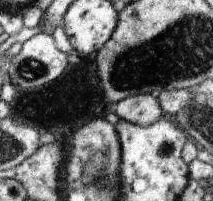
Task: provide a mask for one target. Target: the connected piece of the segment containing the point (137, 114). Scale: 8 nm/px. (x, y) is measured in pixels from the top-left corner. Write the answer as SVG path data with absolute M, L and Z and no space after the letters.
M154 94L130 95L119 103L111 105L111 111L120 120L134 123L141 127L149 127L159 121L165 114L160 106L158 96Z

